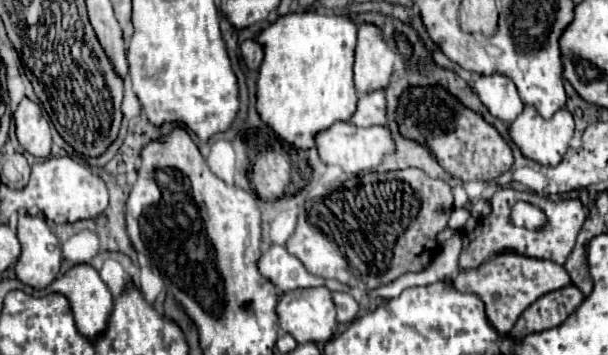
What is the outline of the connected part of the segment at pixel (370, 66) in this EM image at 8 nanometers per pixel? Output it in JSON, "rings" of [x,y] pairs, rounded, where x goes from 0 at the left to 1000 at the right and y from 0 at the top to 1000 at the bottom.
{"rings":[[[597,62],[584,135],[584,248],[590,265],[630,254],[646,203],[650,146],[630,113],[627,79]]]}

